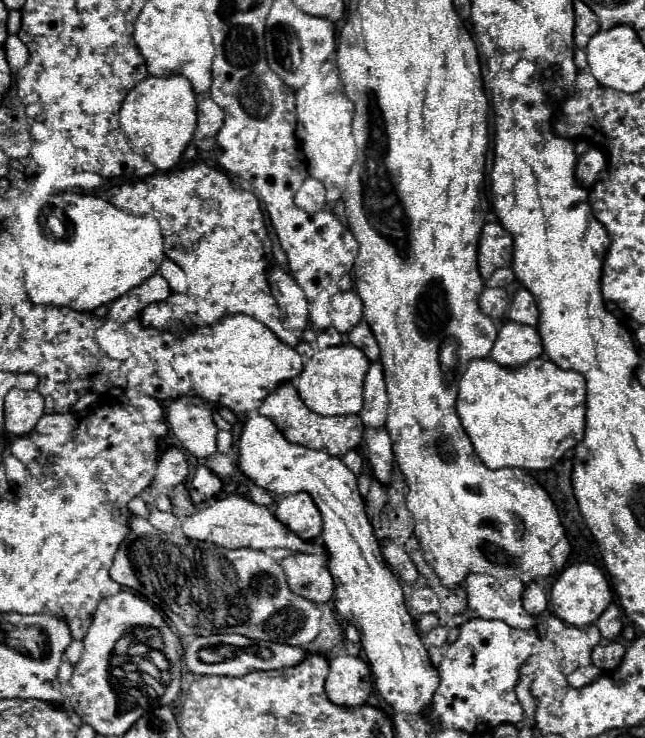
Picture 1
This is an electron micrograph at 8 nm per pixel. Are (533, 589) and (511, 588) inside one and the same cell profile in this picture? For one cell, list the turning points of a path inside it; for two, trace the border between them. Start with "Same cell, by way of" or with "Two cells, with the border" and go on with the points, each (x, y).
Two cells, with the border (525, 583), (525, 592), (522, 593), (522, 607), (530, 615), (533, 615), (537, 619)

